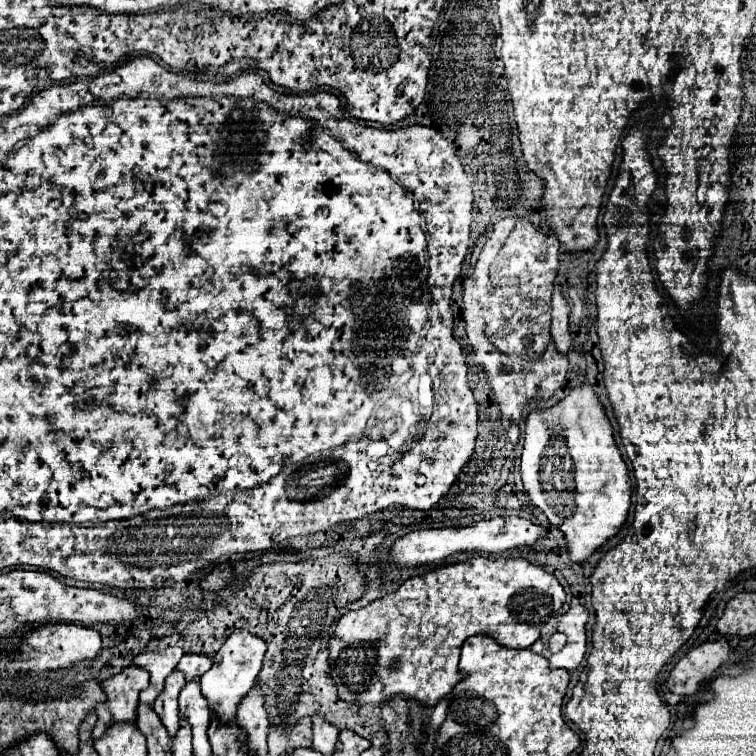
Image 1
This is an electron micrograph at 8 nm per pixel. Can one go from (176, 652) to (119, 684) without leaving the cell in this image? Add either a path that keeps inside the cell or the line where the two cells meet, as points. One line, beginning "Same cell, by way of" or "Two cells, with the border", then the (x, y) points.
Two cells, with the border (133, 664), (136, 665), (136, 667), (144, 669), (144, 671), (147, 671), (150, 674), (149, 687), (147, 689), (144, 689), (140, 693), (139, 703)

